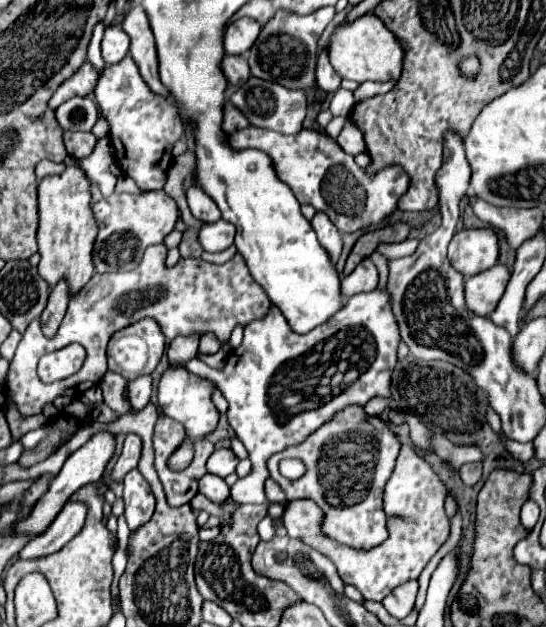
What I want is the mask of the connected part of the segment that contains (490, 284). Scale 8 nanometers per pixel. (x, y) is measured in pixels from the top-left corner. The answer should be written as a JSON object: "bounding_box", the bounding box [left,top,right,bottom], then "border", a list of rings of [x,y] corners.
{"bounding_box":[464,264,510,316],"border":[[[496,264],[486,272],[470,276],[464,284],[466,306],[480,316],[488,316],[490,312],[494,312],[498,300],[504,296],[508,280],[510,270],[504,264]]]}

